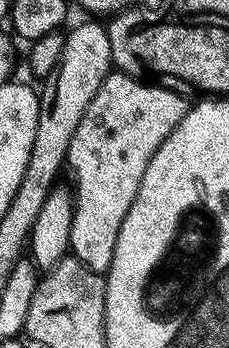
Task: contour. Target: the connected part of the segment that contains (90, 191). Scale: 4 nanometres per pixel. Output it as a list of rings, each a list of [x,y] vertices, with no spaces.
[[[112,71],[101,83],[97,95],[93,95],[93,103],[85,111],[77,131],[73,131],[73,139],[69,143],[69,151],[65,162],[75,176],[73,184],[73,227],[71,228],[70,252],[85,267],[95,273],[106,274],[113,259],[113,247],[117,247],[117,231],[121,231],[121,223],[125,223],[125,215],[129,215],[129,207],[133,207],[133,199],[137,199],[137,191],[141,187],[141,179],[145,175],[145,167],[149,167],[149,159],[157,155],[157,147],[173,135],[173,131],[185,119],[189,108],[182,92],[164,87],[159,83],[146,85],[139,77],[130,77],[127,73]]]

